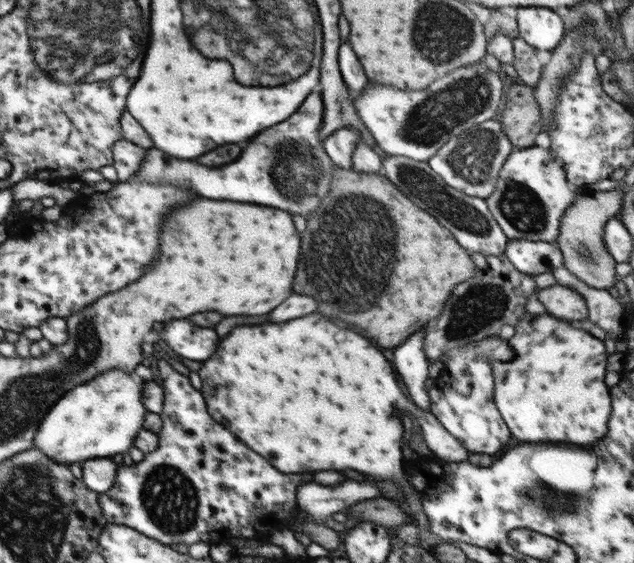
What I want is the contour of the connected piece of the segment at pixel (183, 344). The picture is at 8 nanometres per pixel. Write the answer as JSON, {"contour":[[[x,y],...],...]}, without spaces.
{"contour":[[[188,319],[167,321],[158,335],[181,359],[193,366],[206,362],[218,345],[218,335],[212,329],[202,329]]]}

